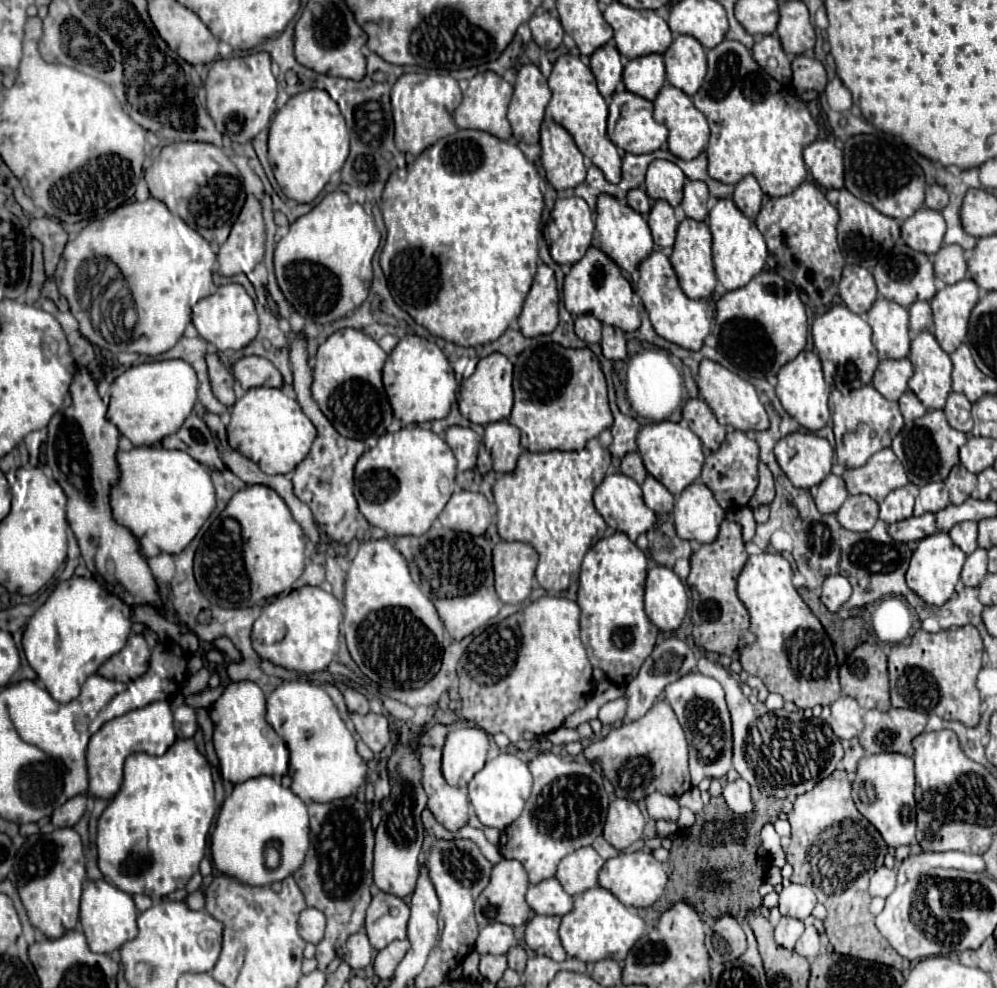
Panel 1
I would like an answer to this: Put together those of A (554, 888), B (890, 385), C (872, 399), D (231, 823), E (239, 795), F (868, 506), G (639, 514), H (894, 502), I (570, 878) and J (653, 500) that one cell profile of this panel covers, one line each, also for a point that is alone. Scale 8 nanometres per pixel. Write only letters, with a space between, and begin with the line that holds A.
A
B
C
D E
F
G
H
I
J

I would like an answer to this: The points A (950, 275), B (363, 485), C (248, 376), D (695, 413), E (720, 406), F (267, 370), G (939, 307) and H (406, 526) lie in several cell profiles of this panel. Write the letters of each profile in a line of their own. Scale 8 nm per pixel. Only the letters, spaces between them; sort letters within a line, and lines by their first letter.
A
B H
C F
D
E
G

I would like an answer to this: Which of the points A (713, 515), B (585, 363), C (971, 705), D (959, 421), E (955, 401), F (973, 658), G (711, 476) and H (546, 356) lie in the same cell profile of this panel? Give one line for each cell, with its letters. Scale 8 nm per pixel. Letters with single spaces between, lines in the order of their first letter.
A
B H
C F
D E
G

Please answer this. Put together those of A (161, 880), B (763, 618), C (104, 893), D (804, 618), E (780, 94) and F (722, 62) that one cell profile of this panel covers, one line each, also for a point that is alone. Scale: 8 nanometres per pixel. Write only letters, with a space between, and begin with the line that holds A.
A
B D
C
E F

